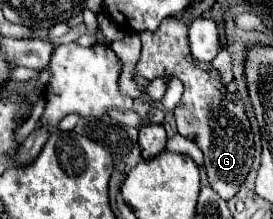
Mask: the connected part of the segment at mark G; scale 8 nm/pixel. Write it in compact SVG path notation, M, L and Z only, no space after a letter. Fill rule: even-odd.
M166 17L160 27L152 31L140 31L142 55L134 67L134 77L144 77L148 81L160 75L176 75L184 83L184 103L174 111L178 133L200 147L204 153L204 169L210 187L230 201L248 177L254 161L254 133L242 103L238 97L230 97L228 89L220 77L220 71L212 63L194 63L188 47L188 25L176 17Z

